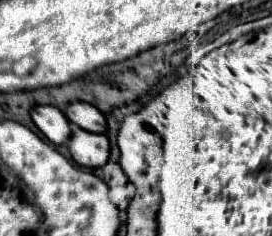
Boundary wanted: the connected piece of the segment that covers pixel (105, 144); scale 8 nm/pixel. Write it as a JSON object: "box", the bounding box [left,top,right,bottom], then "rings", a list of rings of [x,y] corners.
{"box":[68,126,110,168],"rings":[[[72,126],[68,150],[76,164],[86,166],[86,168],[98,168],[108,162],[110,142],[108,142],[106,134],[94,134],[94,132],[86,132],[78,126]]]}

